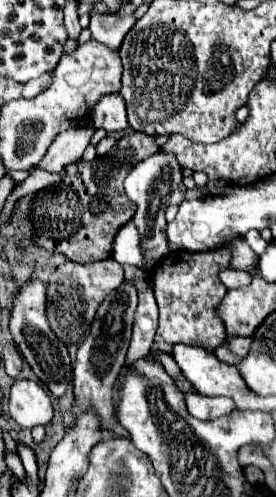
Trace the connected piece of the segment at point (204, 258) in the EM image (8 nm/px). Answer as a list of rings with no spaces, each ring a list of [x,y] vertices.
[[[220,247],[208,253],[170,253],[156,265],[150,281],[160,309],[160,325],[150,349],[152,359],[156,351],[170,355],[176,343],[196,345],[214,353],[214,349],[226,341],[226,331],[216,315],[216,305],[228,291],[218,273],[230,269],[230,259],[230,249]]]

